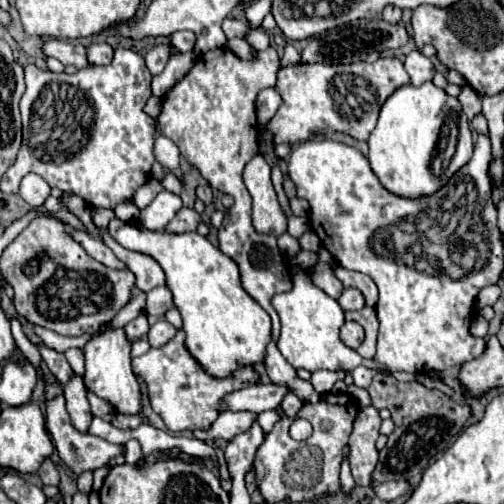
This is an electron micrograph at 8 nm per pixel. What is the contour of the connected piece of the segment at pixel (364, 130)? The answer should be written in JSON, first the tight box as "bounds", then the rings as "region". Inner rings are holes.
{"bounds":[268,57,410,143],"region":[[[380,57],[376,63],[350,63],[350,65],[324,65],[324,63],[298,63],[278,71],[276,89],[284,103],[268,123],[278,143],[292,143],[312,139],[312,133],[346,131],[354,139],[368,139],[376,127],[378,111],[388,95],[398,87],[410,83],[410,77],[396,57]]]}

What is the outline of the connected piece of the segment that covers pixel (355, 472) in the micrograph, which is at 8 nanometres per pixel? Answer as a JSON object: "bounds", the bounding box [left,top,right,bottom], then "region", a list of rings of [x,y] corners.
{"bounds":[348,407,382,487],"region":[[[362,407],[348,441],[350,471],[360,487],[368,487],[368,475],[372,475],[376,467],[376,439],[380,435],[380,423],[382,419],[374,407]]]}

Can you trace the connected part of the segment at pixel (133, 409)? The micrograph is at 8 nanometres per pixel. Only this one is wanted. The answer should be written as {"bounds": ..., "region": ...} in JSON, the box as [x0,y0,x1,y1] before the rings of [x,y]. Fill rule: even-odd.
{"bounds":[84,329,142,415],"region":[[[124,329],[104,331],[100,337],[92,339],[84,347],[84,355],[86,355],[86,373],[84,373],[86,387],[92,389],[98,397],[106,399],[118,413],[136,415],[142,409],[140,383],[130,367],[130,341],[126,339]]]}

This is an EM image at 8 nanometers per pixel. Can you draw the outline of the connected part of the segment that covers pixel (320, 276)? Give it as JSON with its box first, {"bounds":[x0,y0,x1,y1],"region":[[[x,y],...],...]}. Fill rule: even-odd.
{"bounds":[308,247,342,299],"region":[[[322,247],[320,257],[318,257],[318,265],[316,265],[314,271],[308,273],[308,279],[310,279],[312,285],[320,287],[324,293],[328,293],[330,297],[338,299],[340,291],[342,291],[342,285],[340,285],[340,281],[336,279],[334,271],[330,267],[330,259],[332,259],[332,253],[326,247]]]}

